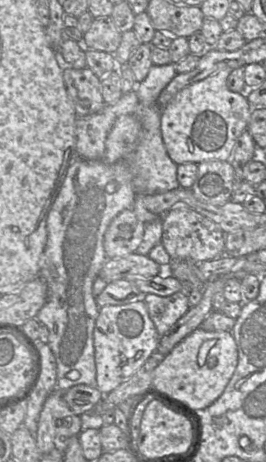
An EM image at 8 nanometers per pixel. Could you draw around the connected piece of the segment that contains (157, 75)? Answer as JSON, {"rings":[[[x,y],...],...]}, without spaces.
{"rings":[[[175,64],[169,65],[152,65],[149,70],[147,77],[137,84],[135,91],[137,93],[139,104],[137,107],[137,111],[135,114],[139,121],[141,122],[141,133],[139,140],[135,146],[135,148],[131,151],[131,153],[121,161],[116,163],[107,163],[104,160],[86,160],[79,156],[76,157],[75,161],[68,167],[66,170],[65,176],[62,180],[58,193],[52,203],[52,206],[49,209],[47,214],[47,240],[44,251],[41,255],[40,260],[40,271],[39,277],[42,278],[46,285],[47,285],[47,300],[43,307],[39,310],[36,318],[44,325],[47,326],[49,330],[49,337],[48,337],[48,345],[53,352],[56,363],[57,363],[57,388],[61,391],[66,391],[69,388],[78,385],[78,384],[85,384],[91,387],[97,387],[97,380],[96,380],[96,363],[95,363],[95,350],[94,350],[94,341],[93,341],[93,332],[96,323],[96,319],[99,314],[99,306],[96,303],[95,296],[92,292],[92,287],[95,279],[98,276],[100,269],[102,268],[103,264],[107,260],[107,256],[104,250],[103,241],[104,241],[104,234],[113,220],[115,216],[117,216],[121,211],[125,209],[133,209],[133,204],[136,198],[136,195],[143,194],[143,195],[150,195],[155,193],[161,193],[170,191],[180,187],[179,182],[177,180],[177,168],[178,165],[169,157],[165,144],[163,142],[162,133],[161,133],[161,113],[162,110],[158,107],[157,99],[164,88],[172,81],[172,79],[177,75],[177,71],[175,68]]]}

